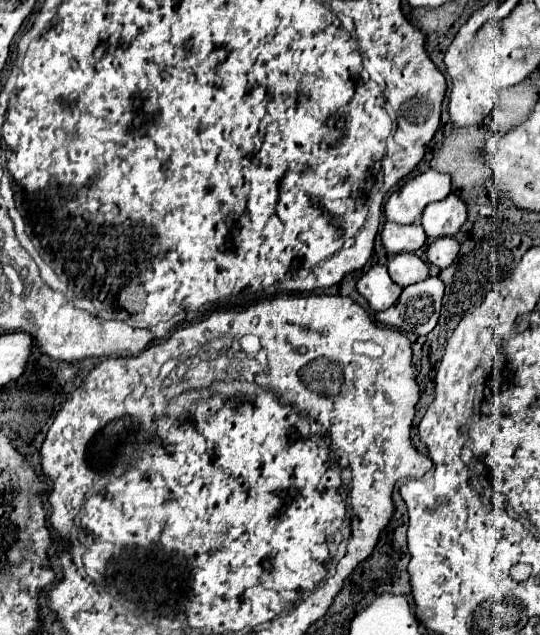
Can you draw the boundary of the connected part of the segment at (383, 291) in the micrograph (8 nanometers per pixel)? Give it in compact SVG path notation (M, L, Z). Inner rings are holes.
M372 265L370 271L360 277L358 293L368 301L368 307L378 313L392 307L398 301L402 289L390 279L384 265Z

